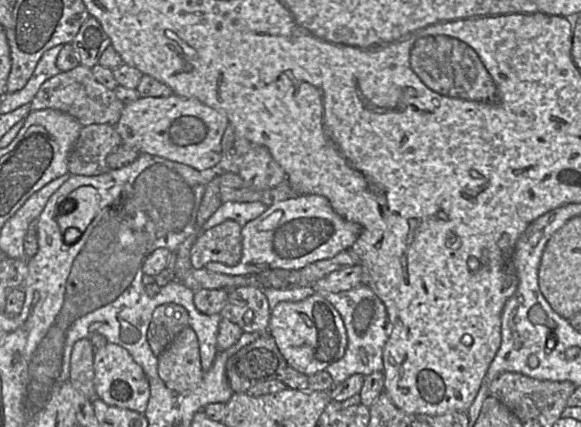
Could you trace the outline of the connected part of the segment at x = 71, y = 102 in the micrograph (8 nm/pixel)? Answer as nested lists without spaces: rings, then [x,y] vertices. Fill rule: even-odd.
[[[79,65],[68,72],[60,72],[46,80],[30,103],[32,111],[54,109],[76,118],[82,126],[109,124],[115,126],[124,108],[113,92],[100,84],[91,68]]]

